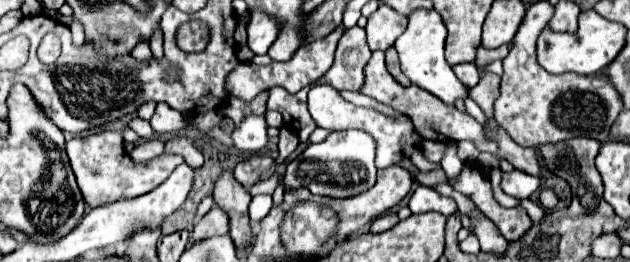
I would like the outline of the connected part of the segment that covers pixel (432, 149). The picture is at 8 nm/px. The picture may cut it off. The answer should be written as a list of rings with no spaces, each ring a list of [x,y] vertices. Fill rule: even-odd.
[[[423,140],[422,152],[425,158],[434,163],[440,163],[443,158],[446,144],[434,140]]]

